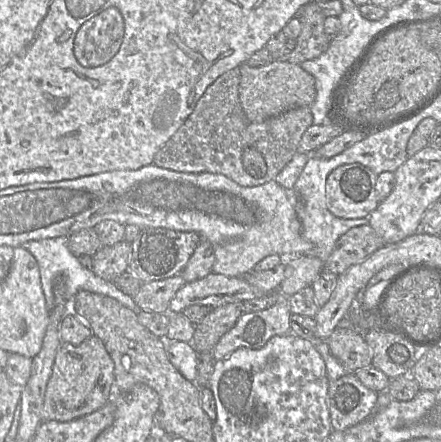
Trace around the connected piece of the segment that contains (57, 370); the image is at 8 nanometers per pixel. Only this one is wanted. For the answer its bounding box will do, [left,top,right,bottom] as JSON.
[41,334,114,422]

